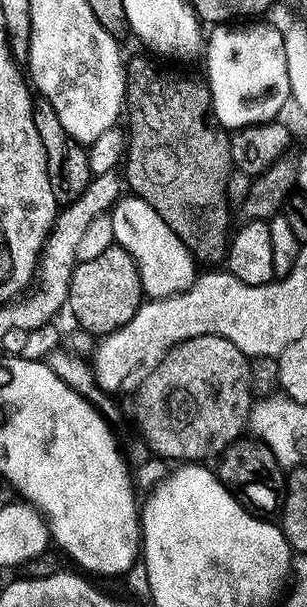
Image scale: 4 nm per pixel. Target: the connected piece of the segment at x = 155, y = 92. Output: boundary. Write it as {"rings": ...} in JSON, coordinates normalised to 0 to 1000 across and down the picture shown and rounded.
{"rings":[[[498,92],[489,94],[436,94],[410,100],[407,178],[417,193],[423,186],[423,232],[417,226],[417,244],[404,252],[407,303],[433,323],[469,328],[469,334],[560,374],[632,425],[648,432],[720,432],[756,384],[756,336],[736,318],[762,270],[762,257],[749,254],[752,221],[704,196],[681,138],[655,125],[537,114],[498,100]]]}

